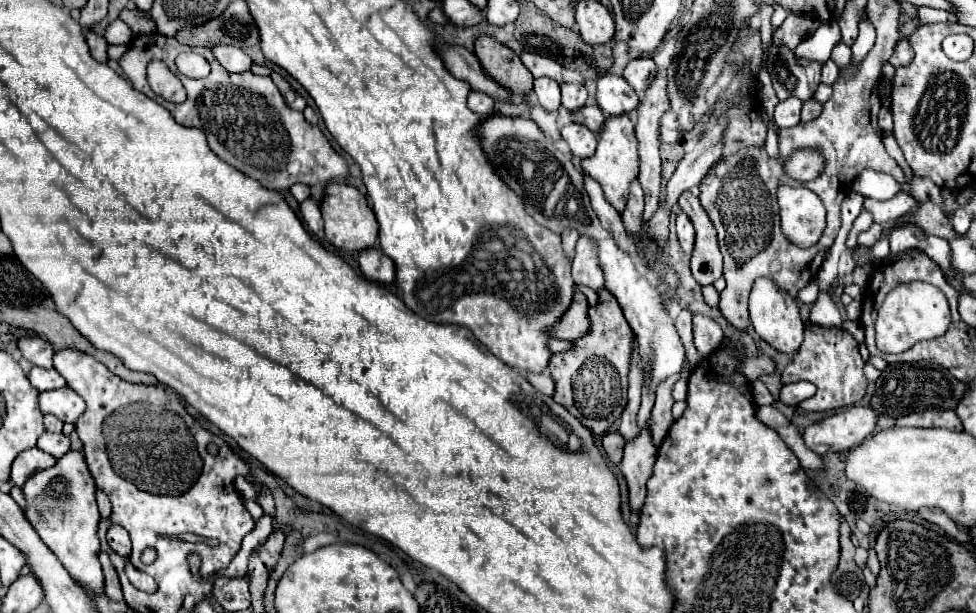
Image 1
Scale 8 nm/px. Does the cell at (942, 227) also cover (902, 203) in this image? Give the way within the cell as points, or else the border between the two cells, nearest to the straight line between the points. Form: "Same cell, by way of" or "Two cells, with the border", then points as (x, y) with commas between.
Two cells, with the border (913, 209), (915, 209), (915, 207), (917, 207), (919, 203)

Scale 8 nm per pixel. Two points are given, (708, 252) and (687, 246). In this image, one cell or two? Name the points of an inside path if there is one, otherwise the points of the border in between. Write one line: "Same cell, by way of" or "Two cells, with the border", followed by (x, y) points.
Two cells, with the border (682, 211), (684, 211), (688, 215), (688, 218), (690, 218), (692, 224), (694, 225), (695, 248), (691, 256)

